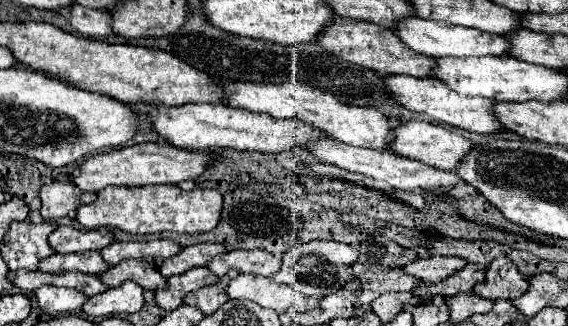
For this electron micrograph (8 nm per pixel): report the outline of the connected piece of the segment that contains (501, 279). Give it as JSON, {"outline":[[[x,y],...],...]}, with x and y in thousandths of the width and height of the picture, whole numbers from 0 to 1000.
{"outline":[[[873,791],[856,822],[856,859],[835,877],[835,902],[859,920],[905,920],[926,896],[930,859],[912,834],[908,810],[898,791]]]}

